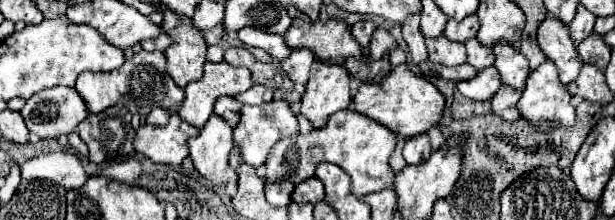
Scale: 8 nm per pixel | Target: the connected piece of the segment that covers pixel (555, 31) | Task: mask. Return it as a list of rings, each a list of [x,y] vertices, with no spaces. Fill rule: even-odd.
[[[547,16],[545,22],[539,26],[537,42],[547,60],[551,60],[559,68],[561,84],[567,86],[569,82],[573,82],[581,72],[583,62],[569,36],[569,28],[561,20]]]

